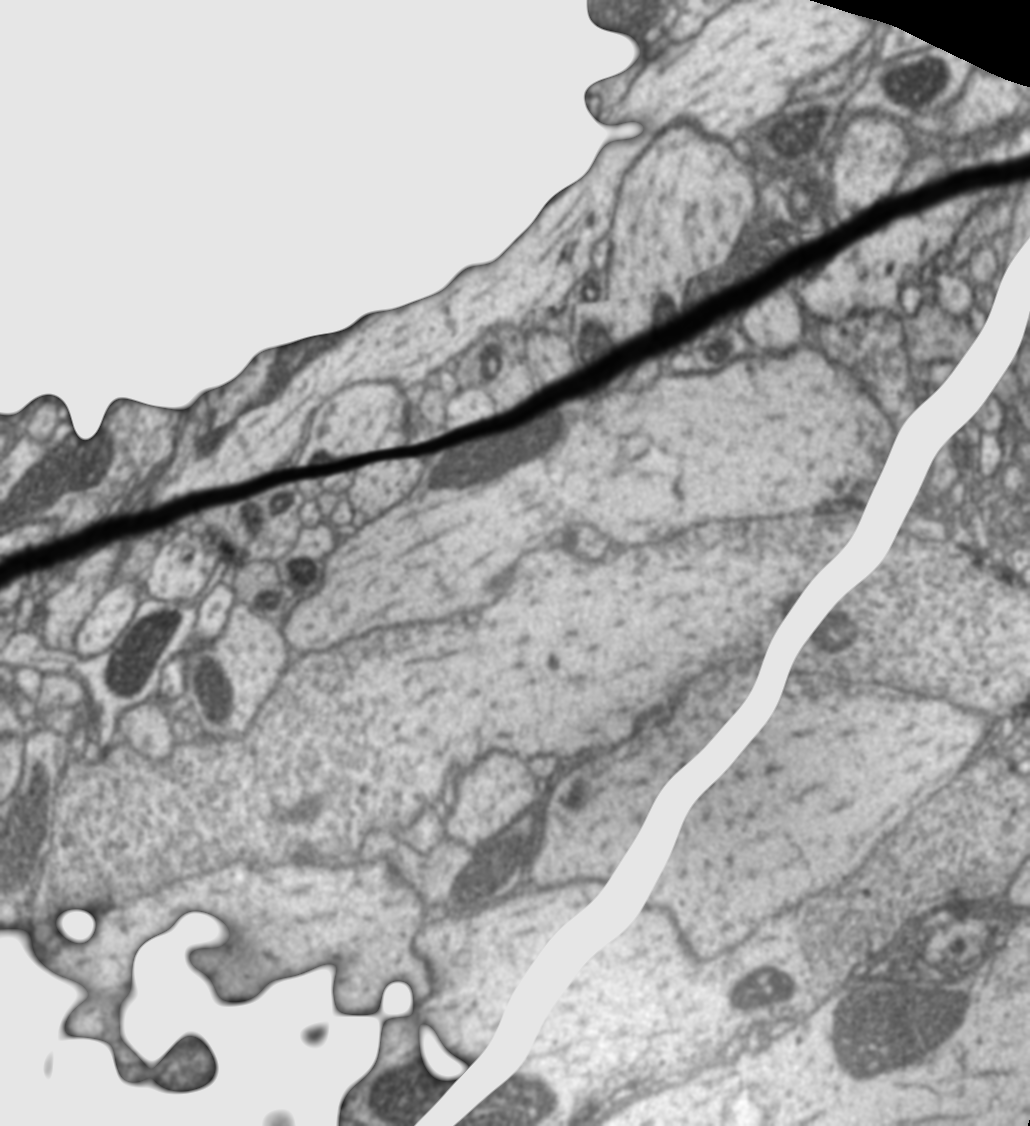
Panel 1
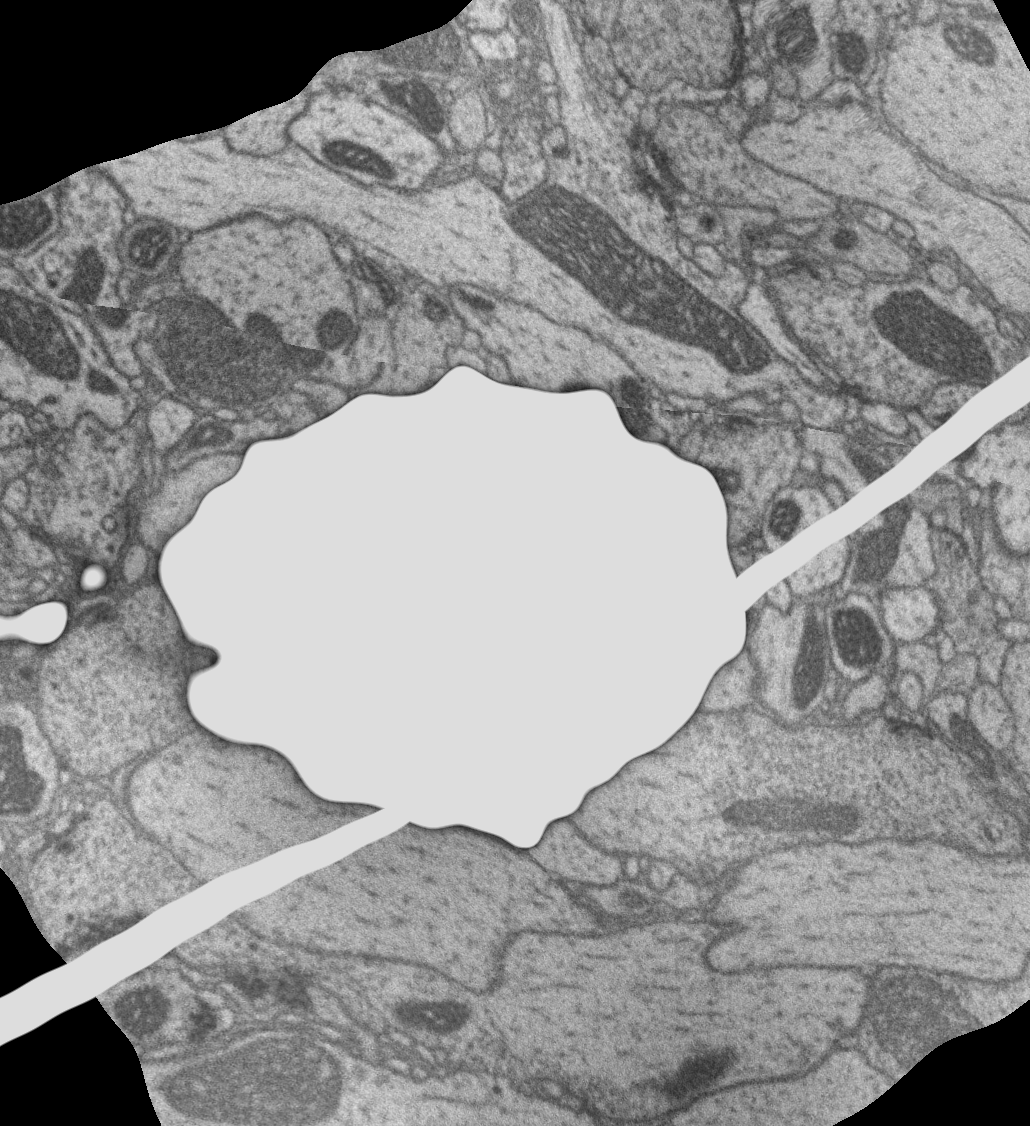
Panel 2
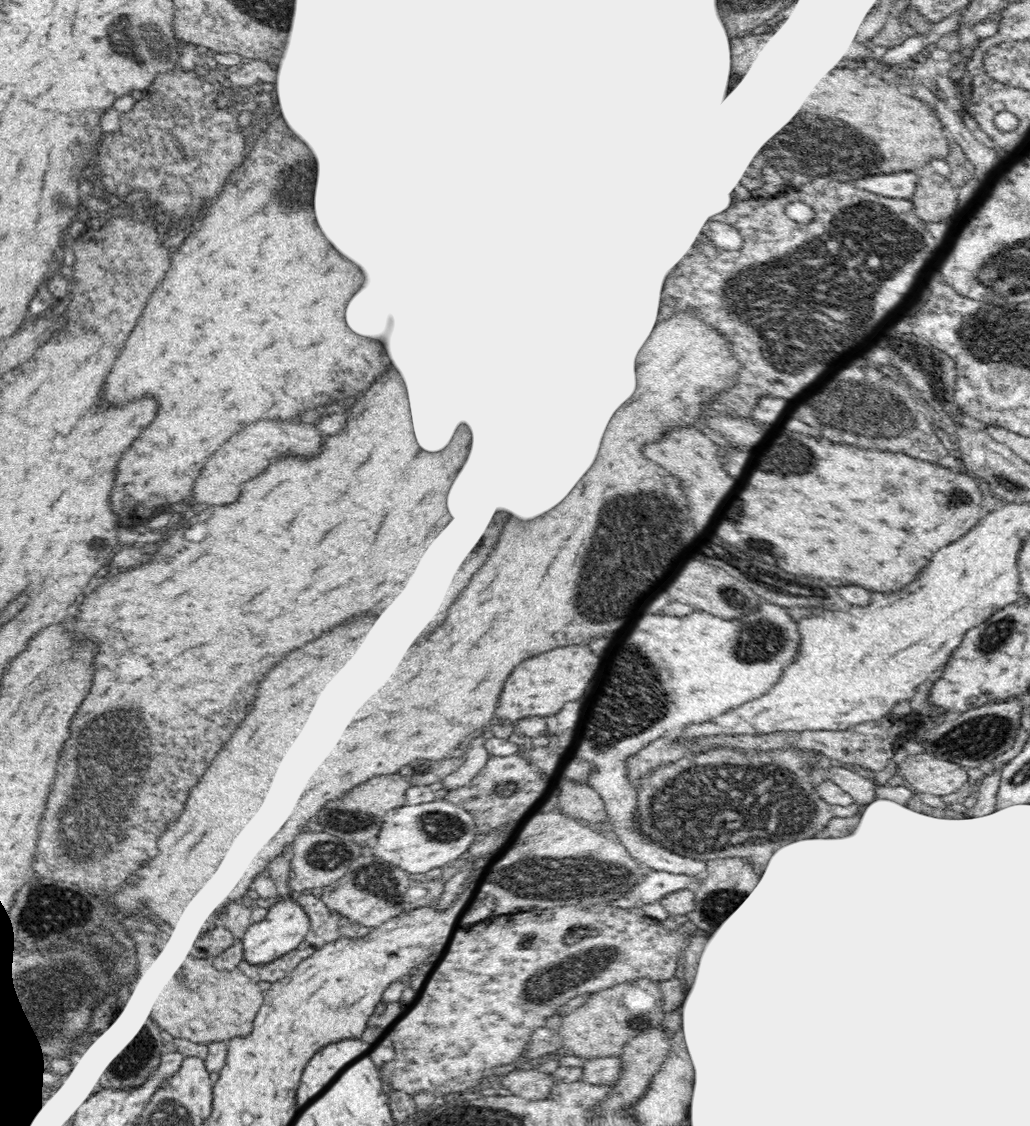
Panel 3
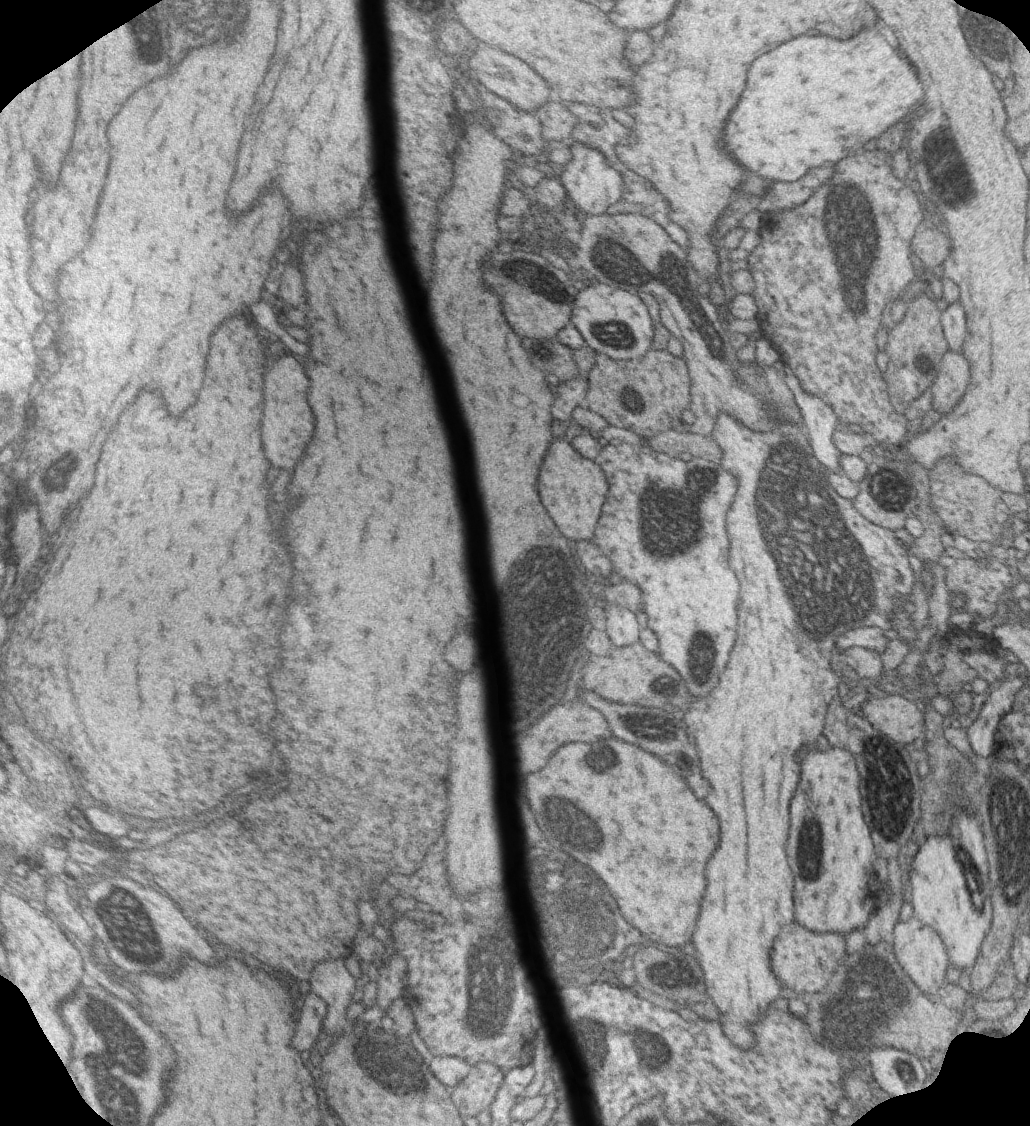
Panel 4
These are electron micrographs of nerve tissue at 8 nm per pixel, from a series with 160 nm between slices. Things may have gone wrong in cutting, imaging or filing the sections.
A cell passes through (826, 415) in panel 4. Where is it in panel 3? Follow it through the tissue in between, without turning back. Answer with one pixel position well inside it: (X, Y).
(656, 885)

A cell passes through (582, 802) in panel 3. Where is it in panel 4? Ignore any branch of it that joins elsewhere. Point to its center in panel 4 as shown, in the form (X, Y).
(674, 442)

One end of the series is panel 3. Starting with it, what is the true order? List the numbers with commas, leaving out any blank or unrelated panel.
3, 4, 2, 1

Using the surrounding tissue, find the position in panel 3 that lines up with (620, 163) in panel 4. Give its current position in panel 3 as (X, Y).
(289, 949)

